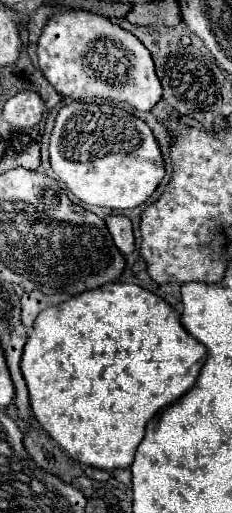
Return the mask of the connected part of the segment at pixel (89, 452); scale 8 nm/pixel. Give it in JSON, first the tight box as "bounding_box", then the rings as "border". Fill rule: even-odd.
{"bounding_box":[21,283,207,469],"border":[[[107,283],[101,285],[97,289],[79,293],[75,297],[71,297],[69,301],[63,301],[59,305],[47,307],[33,323],[33,329],[29,333],[29,339],[25,343],[25,351],[23,351],[23,359],[21,359],[21,371],[23,377],[27,381],[27,389],[29,389],[29,401],[31,401],[31,409],[35,419],[39,421],[39,425],[77,461],[87,463],[91,467],[99,467],[99,469],[117,469],[117,467],[129,467],[133,463],[133,455],[145,435],[145,427],[147,423],[157,415],[159,409],[163,409],[165,405],[175,403],[181,393],[187,393],[195,379],[197,373],[201,373],[201,367],[207,359],[206,349],[193,335],[189,335],[185,331],[185,327],[181,325],[179,315],[175,313],[175,309],[165,303],[163,299],[155,297],[153,293],[149,293],[147,289],[133,285],[133,283]]]}

